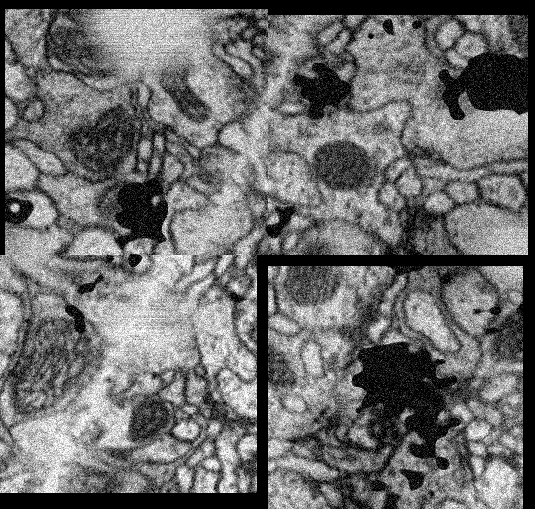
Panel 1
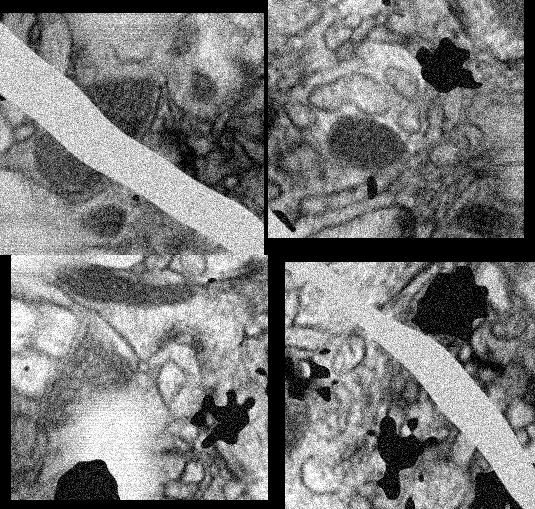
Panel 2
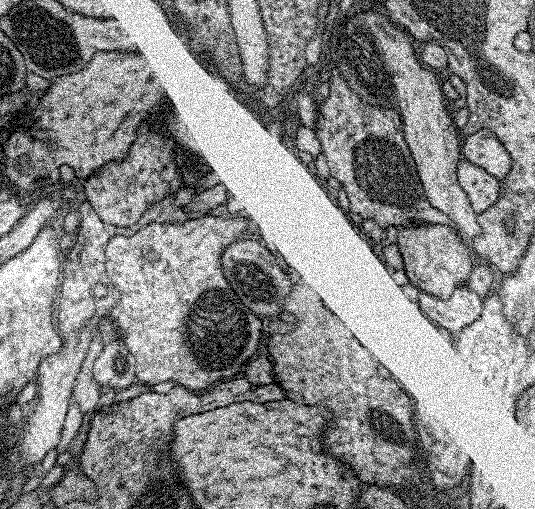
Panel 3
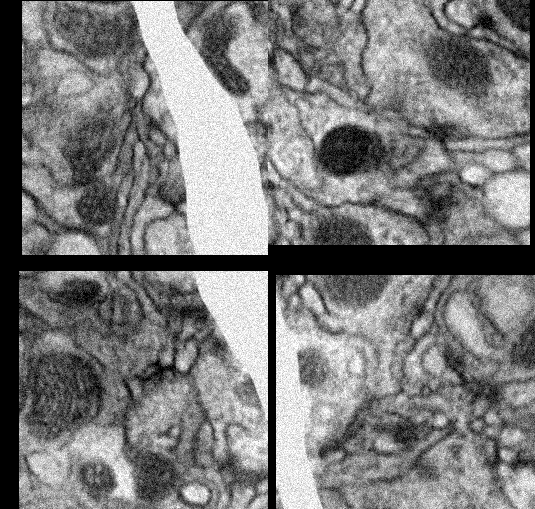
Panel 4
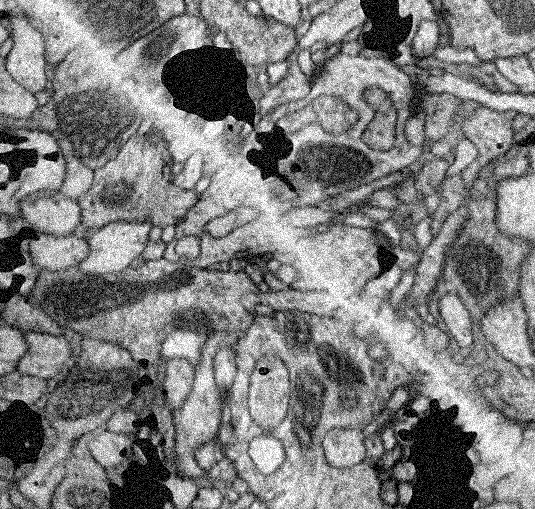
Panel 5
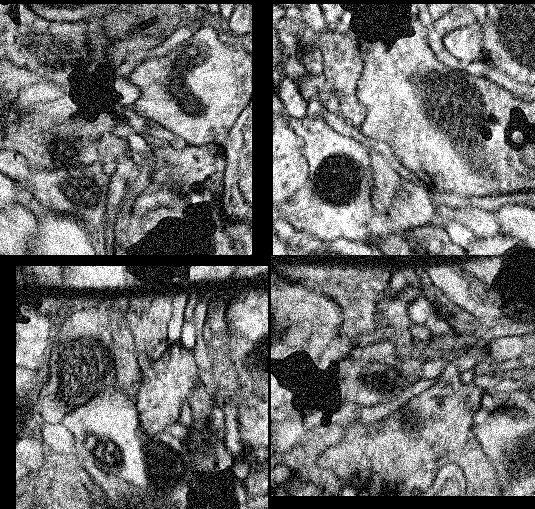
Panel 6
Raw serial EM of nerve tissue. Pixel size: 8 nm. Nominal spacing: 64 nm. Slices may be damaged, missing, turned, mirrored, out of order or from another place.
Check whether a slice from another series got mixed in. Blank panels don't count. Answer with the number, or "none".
3

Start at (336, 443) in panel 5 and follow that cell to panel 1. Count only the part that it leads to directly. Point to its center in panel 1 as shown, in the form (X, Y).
(273, 449)

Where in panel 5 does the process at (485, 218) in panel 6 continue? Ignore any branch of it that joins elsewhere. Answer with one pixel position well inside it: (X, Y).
(519, 166)

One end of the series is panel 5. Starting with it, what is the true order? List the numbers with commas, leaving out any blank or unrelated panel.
5, 2, 1, 4, 6

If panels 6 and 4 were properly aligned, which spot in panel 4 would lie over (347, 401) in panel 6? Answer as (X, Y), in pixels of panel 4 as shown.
(363, 447)

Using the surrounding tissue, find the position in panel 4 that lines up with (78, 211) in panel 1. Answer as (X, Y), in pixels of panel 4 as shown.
(62, 213)

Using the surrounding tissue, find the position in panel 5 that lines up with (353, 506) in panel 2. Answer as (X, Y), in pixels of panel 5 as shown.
(373, 475)

